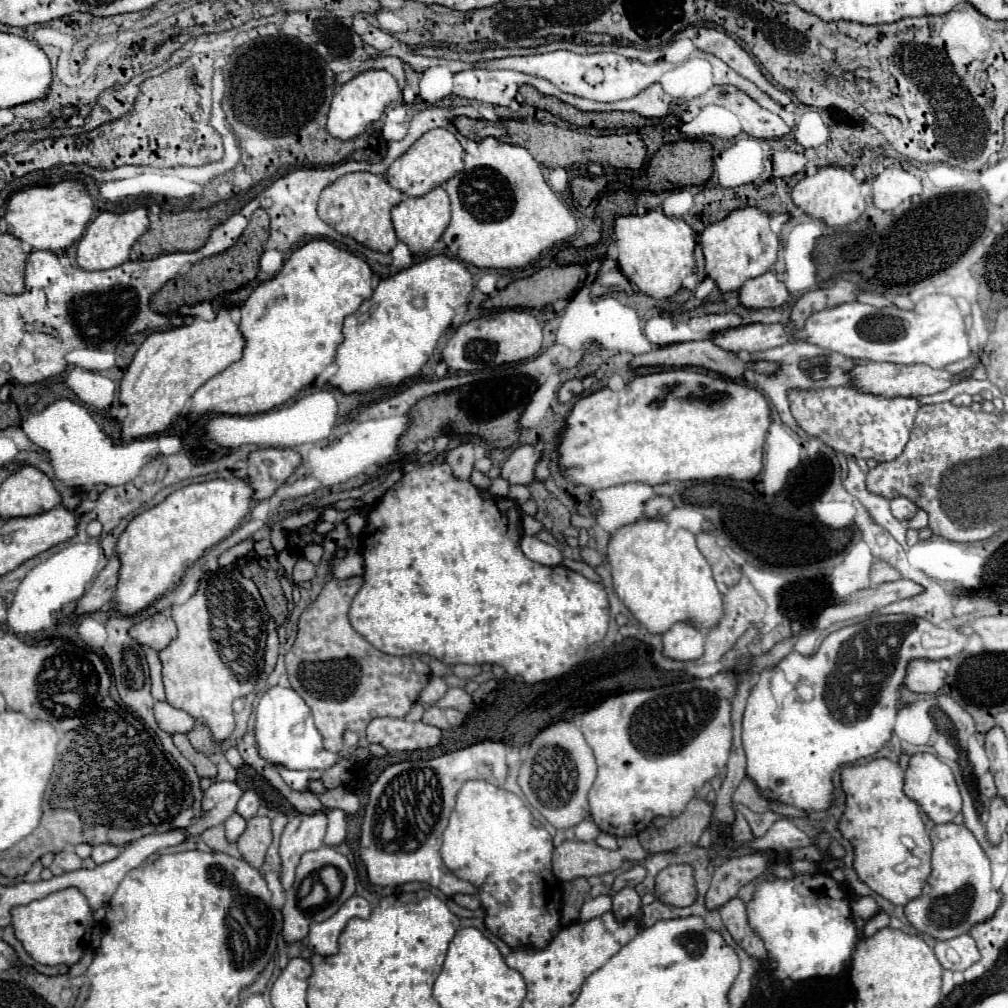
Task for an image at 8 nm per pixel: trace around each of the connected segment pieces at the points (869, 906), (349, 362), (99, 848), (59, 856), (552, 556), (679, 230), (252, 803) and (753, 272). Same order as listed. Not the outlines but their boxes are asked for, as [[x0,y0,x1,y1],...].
[[852,897,878,919],[328,255,472,393],[92,843,120,865],[50,851,82,875],[520,535,562,567],[614,209,694,297],[236,791,262,819],[700,207,780,293]]

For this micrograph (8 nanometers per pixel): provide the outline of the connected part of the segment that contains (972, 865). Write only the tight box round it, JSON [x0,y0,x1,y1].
[904,823,1000,939]

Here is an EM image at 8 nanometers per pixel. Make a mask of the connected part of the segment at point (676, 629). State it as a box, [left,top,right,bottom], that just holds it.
[662,623,704,661]

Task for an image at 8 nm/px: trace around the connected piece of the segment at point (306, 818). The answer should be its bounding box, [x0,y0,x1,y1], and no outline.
[280,811,326,891]

